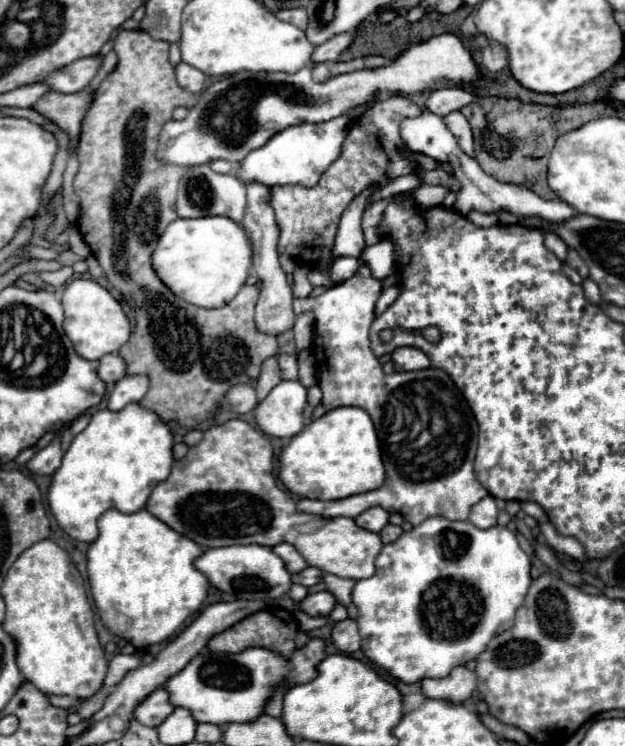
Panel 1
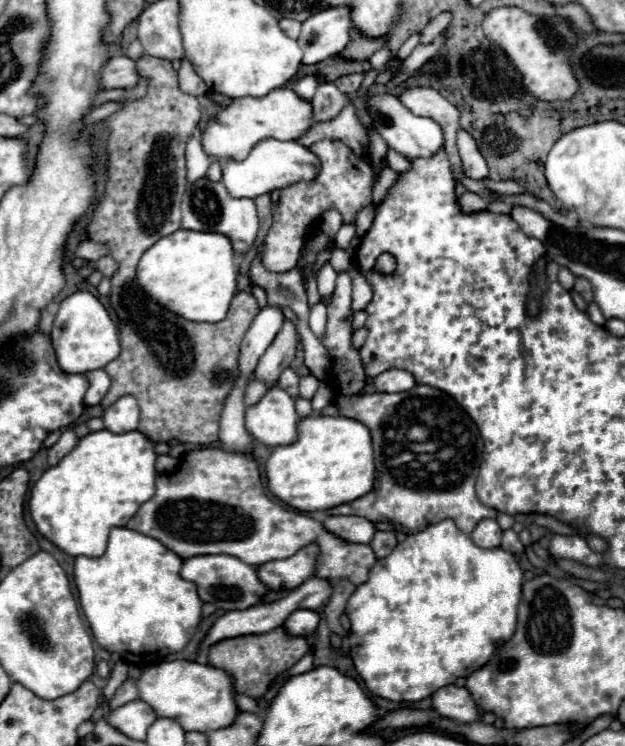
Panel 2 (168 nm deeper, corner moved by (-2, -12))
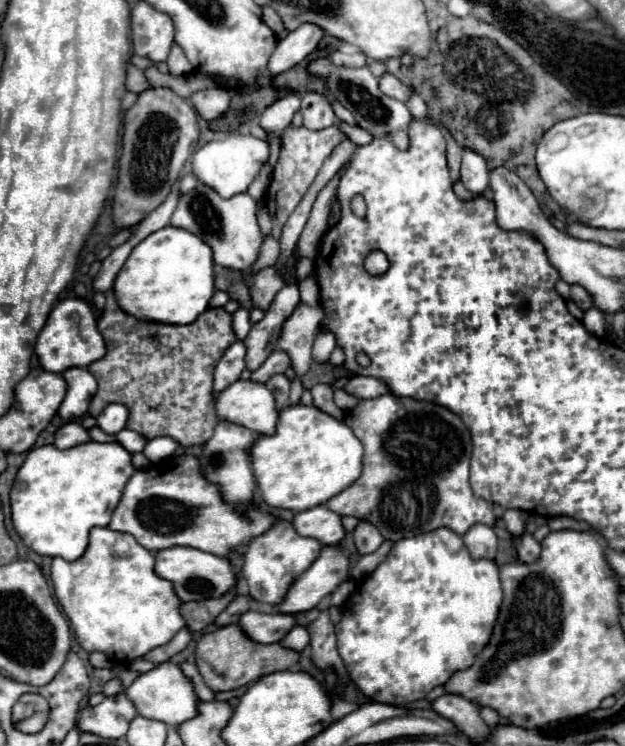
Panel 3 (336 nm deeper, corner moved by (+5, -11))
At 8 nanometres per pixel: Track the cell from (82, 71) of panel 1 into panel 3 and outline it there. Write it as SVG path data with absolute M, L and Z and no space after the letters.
M132 63L128 65L128 81L126 81L126 87L128 87L128 91L132 91L132 93L142 93L142 91L146 91L146 89L150 87L144 71L136 69Z

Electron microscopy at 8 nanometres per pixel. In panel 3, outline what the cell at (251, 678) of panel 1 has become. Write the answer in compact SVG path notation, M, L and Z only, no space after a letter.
M170 661L154 667L148 673L142 673L126 689L126 697L134 703L138 715L142 715L146 719L162 721L162 723L172 725L172 727L178 727L180 723L188 721L188 719L192 719L196 715L198 697L194 693L194 685L184 677L184 673L180 671L180 667L176 663L170 663Z

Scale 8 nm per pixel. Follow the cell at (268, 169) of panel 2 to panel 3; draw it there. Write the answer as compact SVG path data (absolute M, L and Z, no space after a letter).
M232 133L226 139L210 141L204 147L200 147L192 155L192 173L196 175L200 183L212 187L220 197L234 197L238 193L248 191L250 183L258 175L268 155L270 155L270 147L266 141L246 135L246 133Z

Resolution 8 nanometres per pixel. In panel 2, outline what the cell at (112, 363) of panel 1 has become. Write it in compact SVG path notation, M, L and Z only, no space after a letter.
M91 370L85 374L87 380L89 380L89 390L85 394L85 404L87 406L93 406L93 404L99 404L103 400L103 396L107 394L109 386L111 386L111 378L107 376L105 370Z

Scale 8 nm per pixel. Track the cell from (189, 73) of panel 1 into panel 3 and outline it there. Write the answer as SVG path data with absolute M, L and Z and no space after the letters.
M174 43L174 47L170 49L170 55L166 59L168 63L168 69L170 69L170 75L174 77L182 77L182 75L190 75L194 71L194 67L190 65L190 61L186 59L184 51Z

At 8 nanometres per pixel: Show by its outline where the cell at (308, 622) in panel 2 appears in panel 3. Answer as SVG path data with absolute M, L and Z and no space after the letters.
M246 611L238 619L238 627L250 635L256 643L276 643L280 641L292 627L296 619L284 613L260 613L260 611Z

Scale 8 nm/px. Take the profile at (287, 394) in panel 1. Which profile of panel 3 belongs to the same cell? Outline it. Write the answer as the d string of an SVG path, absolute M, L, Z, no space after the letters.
M240 379L216 393L214 407L218 419L248 427L258 435L272 435L276 431L278 409L274 395L262 383Z

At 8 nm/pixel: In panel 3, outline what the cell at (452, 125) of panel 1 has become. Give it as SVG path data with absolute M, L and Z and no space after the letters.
M466 149L464 155L462 155L462 177L460 179L462 179L464 187L470 193L482 195L486 191L486 187L488 187L488 167L486 167L486 161L478 153Z

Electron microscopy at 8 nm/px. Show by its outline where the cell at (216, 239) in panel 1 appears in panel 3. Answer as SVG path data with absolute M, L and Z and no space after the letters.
M164 227L132 249L114 281L114 297L122 311L136 319L188 325L208 309L208 301L214 295L212 265L212 249L202 239L178 227Z

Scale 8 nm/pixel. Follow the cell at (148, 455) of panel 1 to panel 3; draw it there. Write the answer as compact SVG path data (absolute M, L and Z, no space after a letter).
M82 443L60 451L54 445L42 445L28 451L26 461L16 473L10 489L12 525L26 547L44 557L62 557L66 561L78 559L88 547L88 533L92 527L106 527L116 509L126 481L134 475L130 453L120 443Z

